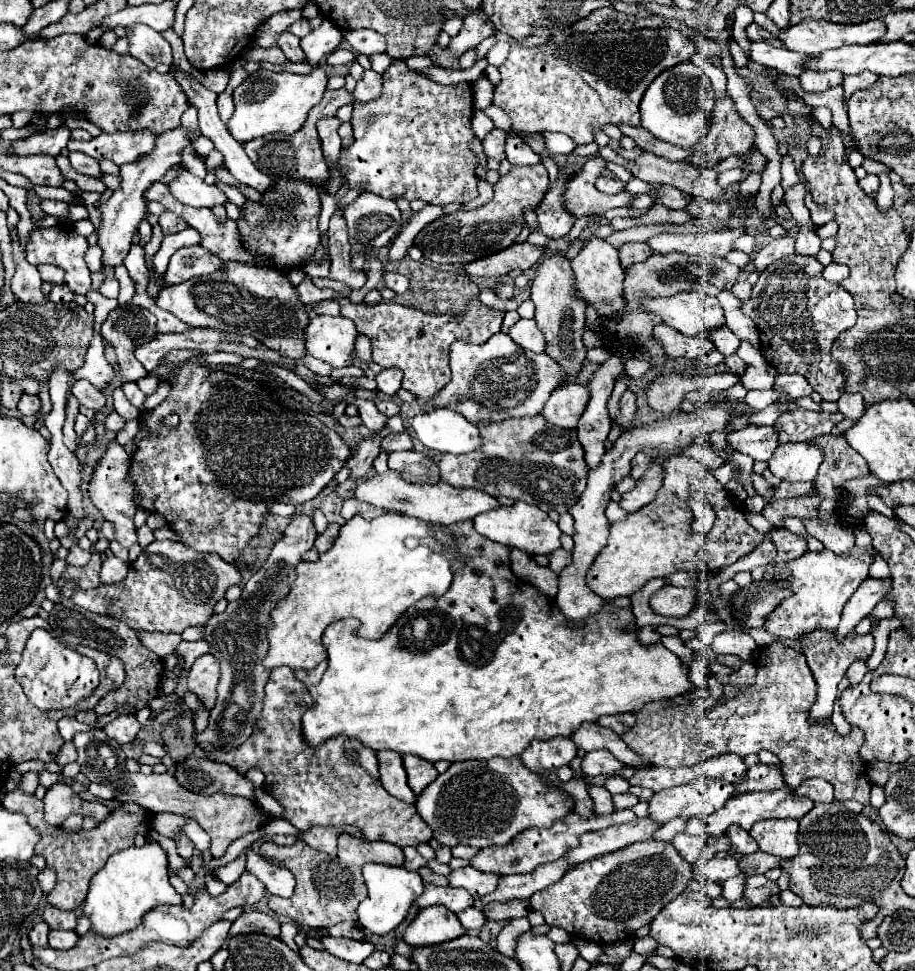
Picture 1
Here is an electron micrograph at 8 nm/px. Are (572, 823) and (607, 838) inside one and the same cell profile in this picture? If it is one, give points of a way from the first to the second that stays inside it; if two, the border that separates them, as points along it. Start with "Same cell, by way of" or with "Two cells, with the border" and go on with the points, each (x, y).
Two cells, with the border (564, 857), (569, 850), (579, 845), (579, 838), (584, 833), (607, 829), (614, 825), (633, 823), (636, 822), (637, 818)

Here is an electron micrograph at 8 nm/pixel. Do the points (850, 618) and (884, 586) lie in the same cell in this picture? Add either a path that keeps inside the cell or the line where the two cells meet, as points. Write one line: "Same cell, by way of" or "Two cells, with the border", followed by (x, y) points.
Same cell, by way of (876, 597)

